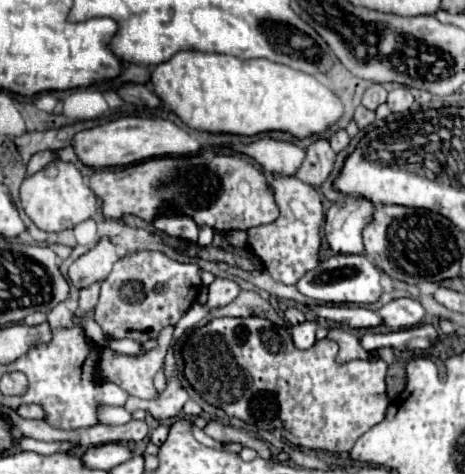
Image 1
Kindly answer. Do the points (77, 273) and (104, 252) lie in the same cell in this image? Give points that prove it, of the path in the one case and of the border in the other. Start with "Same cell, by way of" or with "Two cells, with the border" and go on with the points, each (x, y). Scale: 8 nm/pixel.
Same cell, by way of (90, 262)

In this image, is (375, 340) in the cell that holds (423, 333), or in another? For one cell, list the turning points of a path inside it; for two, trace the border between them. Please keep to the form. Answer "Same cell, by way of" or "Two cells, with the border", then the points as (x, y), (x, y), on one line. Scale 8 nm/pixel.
Same cell, by way of (399, 337)

